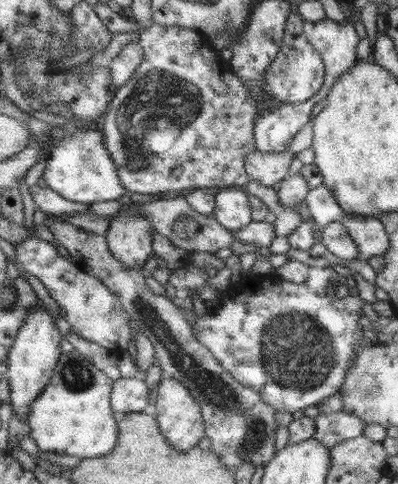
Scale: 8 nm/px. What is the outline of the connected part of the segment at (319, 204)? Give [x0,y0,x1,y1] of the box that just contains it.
[304,184,345,227]

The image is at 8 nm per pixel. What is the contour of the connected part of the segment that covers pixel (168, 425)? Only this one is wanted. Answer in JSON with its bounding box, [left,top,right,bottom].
[155,378,204,451]

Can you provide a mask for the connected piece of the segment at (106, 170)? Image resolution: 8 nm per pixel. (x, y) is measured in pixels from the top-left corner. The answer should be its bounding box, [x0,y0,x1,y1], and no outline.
[42,129,130,204]

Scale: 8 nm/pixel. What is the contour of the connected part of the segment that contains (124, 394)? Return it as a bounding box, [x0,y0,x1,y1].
[112,377,151,415]

